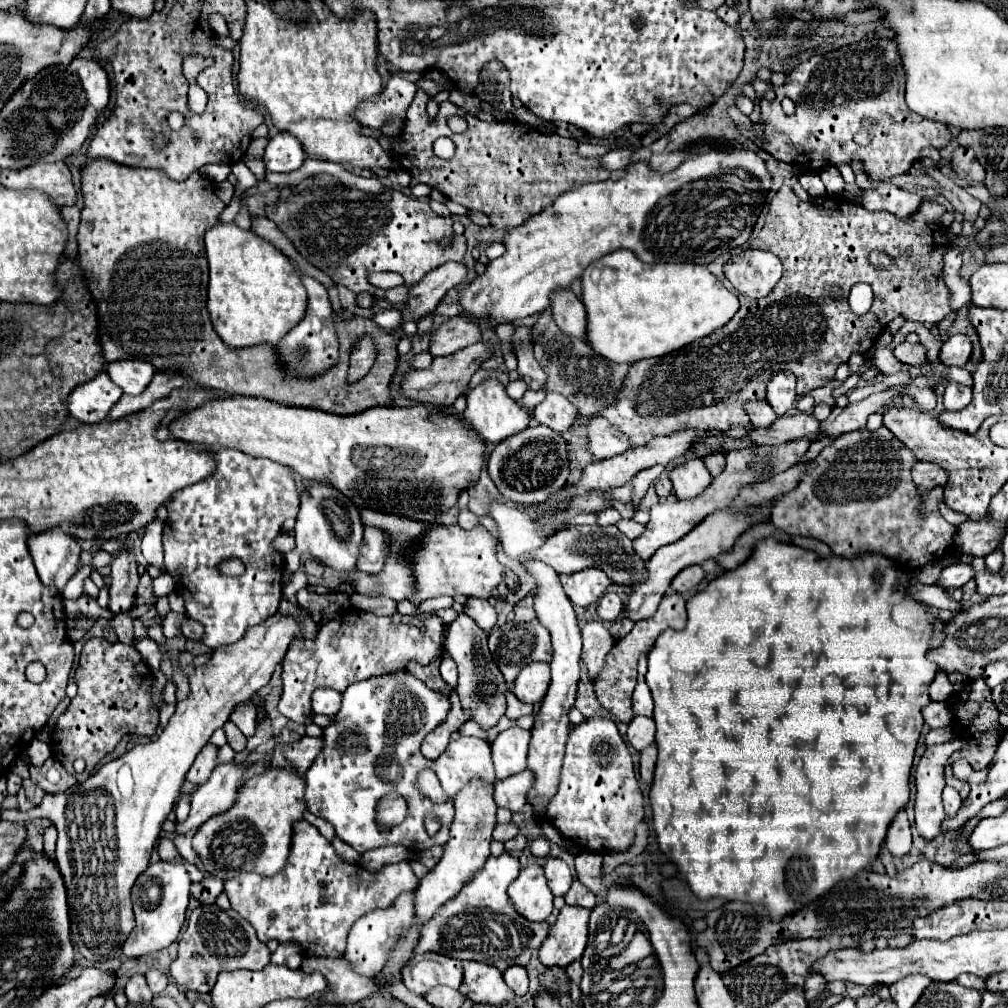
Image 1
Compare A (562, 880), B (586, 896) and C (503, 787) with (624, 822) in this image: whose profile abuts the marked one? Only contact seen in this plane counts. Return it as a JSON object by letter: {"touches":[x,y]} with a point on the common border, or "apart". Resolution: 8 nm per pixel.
{"A":"apart","B":"apart","C":"apart"}

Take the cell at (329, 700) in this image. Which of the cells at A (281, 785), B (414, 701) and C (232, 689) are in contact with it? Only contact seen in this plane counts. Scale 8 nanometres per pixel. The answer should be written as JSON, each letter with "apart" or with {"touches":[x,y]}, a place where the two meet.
{"A":"apart","B":{"touches":[339,706]},"C":"apart"}

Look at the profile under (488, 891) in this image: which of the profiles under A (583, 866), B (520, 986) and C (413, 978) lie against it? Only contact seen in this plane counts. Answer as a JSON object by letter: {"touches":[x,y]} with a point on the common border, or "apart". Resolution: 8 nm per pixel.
{"A":"apart","B":{"touches":[512,965]},"C":{"touches":[439,953]}}

